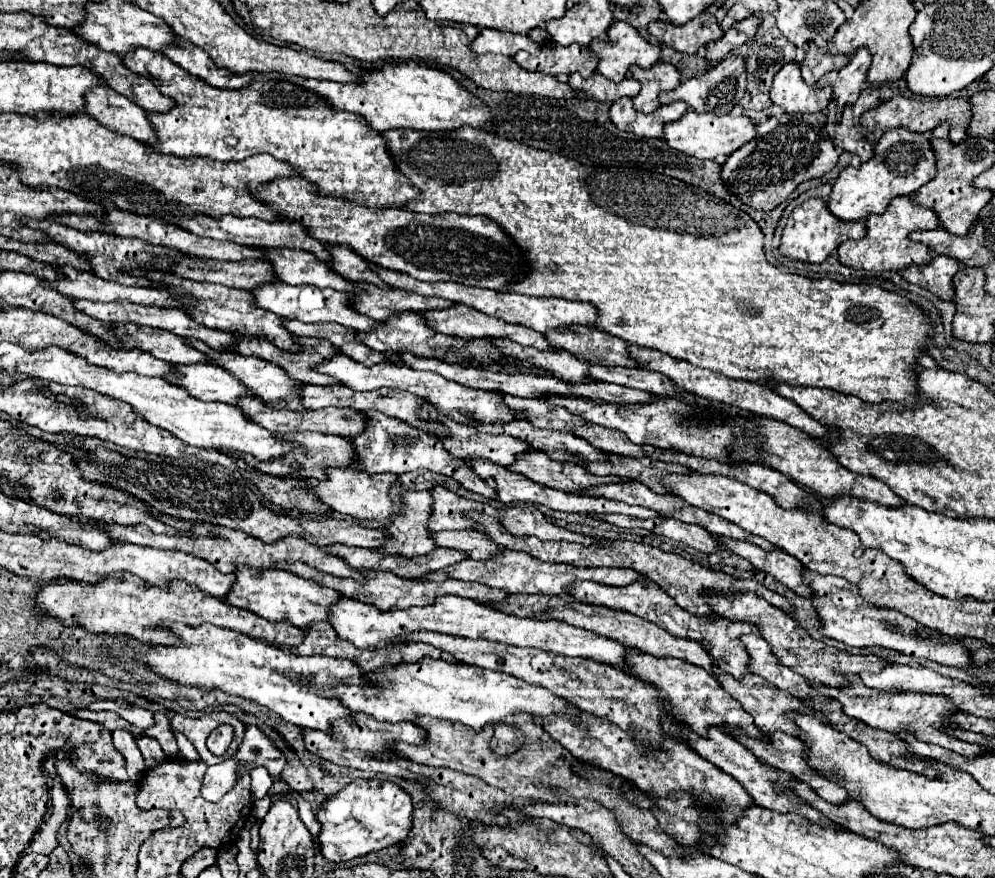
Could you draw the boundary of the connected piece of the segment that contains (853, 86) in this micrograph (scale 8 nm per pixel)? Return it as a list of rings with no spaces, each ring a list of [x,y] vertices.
[[[860,48],[842,70],[828,72],[820,80],[820,86],[824,86],[824,84],[832,86],[834,98],[840,108],[854,104],[858,100],[860,92],[866,88],[868,68],[870,68],[870,52],[866,48]]]

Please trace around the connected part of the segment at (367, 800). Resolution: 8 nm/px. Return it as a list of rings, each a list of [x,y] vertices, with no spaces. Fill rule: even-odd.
[[[354,780],[344,790],[324,800],[316,814],[322,824],[322,832],[318,836],[320,852],[330,862],[344,862],[362,854],[380,852],[408,836],[412,812],[414,806],[410,794],[398,784],[382,780]]]

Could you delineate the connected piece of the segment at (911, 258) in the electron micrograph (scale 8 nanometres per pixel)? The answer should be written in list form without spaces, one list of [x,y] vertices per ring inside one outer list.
[[[898,196],[890,202],[888,210],[884,214],[870,214],[866,218],[866,236],[862,240],[846,240],[838,248],[840,262],[852,268],[864,268],[864,270],[902,270],[910,264],[928,264],[932,260],[930,248],[924,244],[912,242],[908,234],[912,230],[930,230],[938,228],[940,220],[938,214],[922,204],[918,204],[912,196]]]

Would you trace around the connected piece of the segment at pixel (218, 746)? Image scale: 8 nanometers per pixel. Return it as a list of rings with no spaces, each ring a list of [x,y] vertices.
[[[218,726],[210,736],[208,736],[208,750],[216,756],[222,756],[230,742],[234,740],[234,728],[232,726]]]

